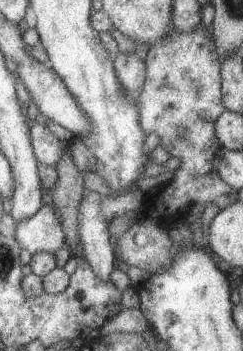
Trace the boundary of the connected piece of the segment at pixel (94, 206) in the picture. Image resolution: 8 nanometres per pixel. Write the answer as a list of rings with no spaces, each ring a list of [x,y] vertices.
[[[85,191],[79,211],[77,211],[77,221],[79,221],[79,241],[84,258],[93,274],[101,281],[110,281],[110,273],[114,267],[114,253],[109,243],[108,223],[105,223],[101,215],[101,205],[99,197],[93,191]]]

